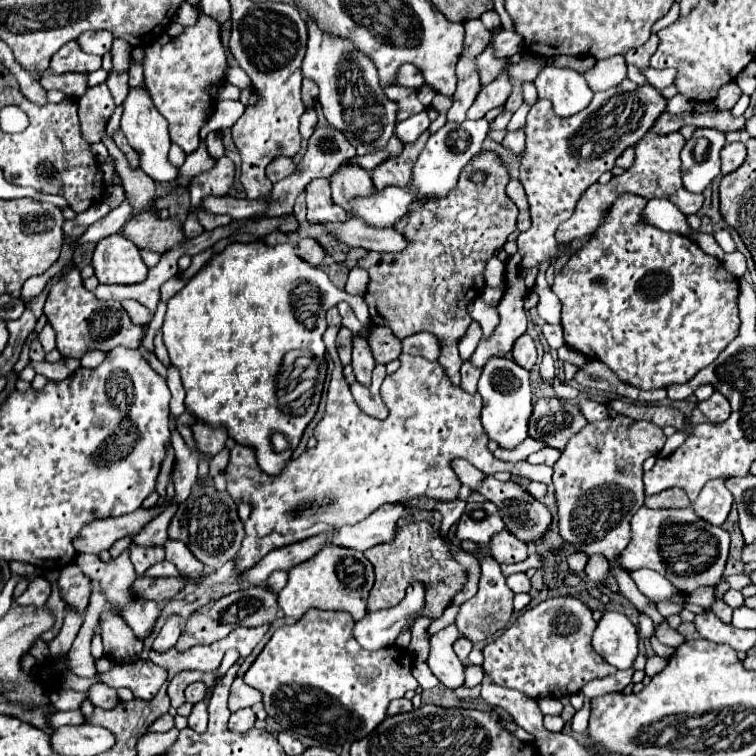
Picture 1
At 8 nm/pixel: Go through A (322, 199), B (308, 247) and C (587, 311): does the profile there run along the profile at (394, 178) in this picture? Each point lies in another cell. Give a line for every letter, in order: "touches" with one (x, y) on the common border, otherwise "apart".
A: apart
B: apart
C: apart

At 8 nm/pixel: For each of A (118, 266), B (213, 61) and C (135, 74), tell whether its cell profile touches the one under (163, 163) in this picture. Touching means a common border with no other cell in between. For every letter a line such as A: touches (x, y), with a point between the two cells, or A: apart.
A: apart
B: touches (160, 113)
C: touches (137, 87)

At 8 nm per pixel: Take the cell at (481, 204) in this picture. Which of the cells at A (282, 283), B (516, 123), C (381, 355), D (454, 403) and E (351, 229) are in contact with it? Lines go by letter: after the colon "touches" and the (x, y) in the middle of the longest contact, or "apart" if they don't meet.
A: touches (367, 307)
B: apart
C: touches (390, 330)
D: touches (446, 374)
E: touches (394, 251)

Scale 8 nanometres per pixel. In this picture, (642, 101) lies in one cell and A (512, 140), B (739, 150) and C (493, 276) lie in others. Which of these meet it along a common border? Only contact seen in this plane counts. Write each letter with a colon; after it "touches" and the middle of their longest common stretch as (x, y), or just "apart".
A: touches (525, 141)
B: apart
C: touches (504, 272)

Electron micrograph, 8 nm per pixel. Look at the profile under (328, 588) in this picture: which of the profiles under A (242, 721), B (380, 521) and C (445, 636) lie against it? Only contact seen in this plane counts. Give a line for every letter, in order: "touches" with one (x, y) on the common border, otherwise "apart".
A: apart
B: touches (345, 547)
C: apart

